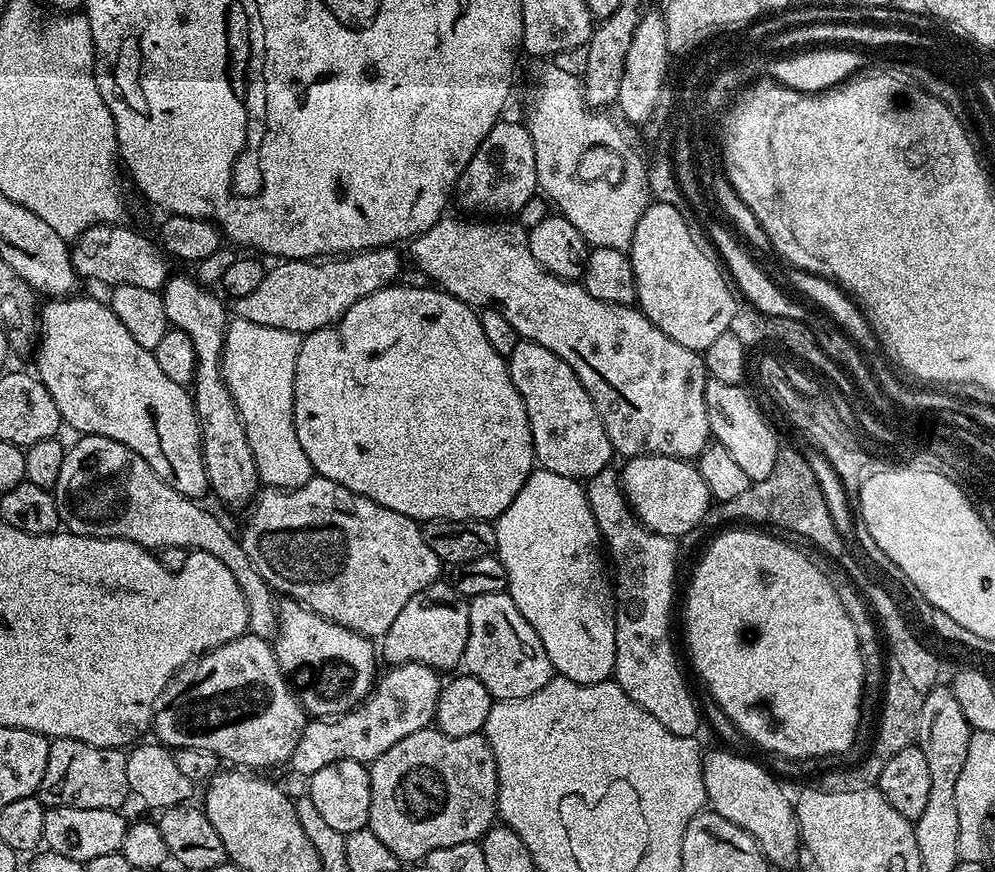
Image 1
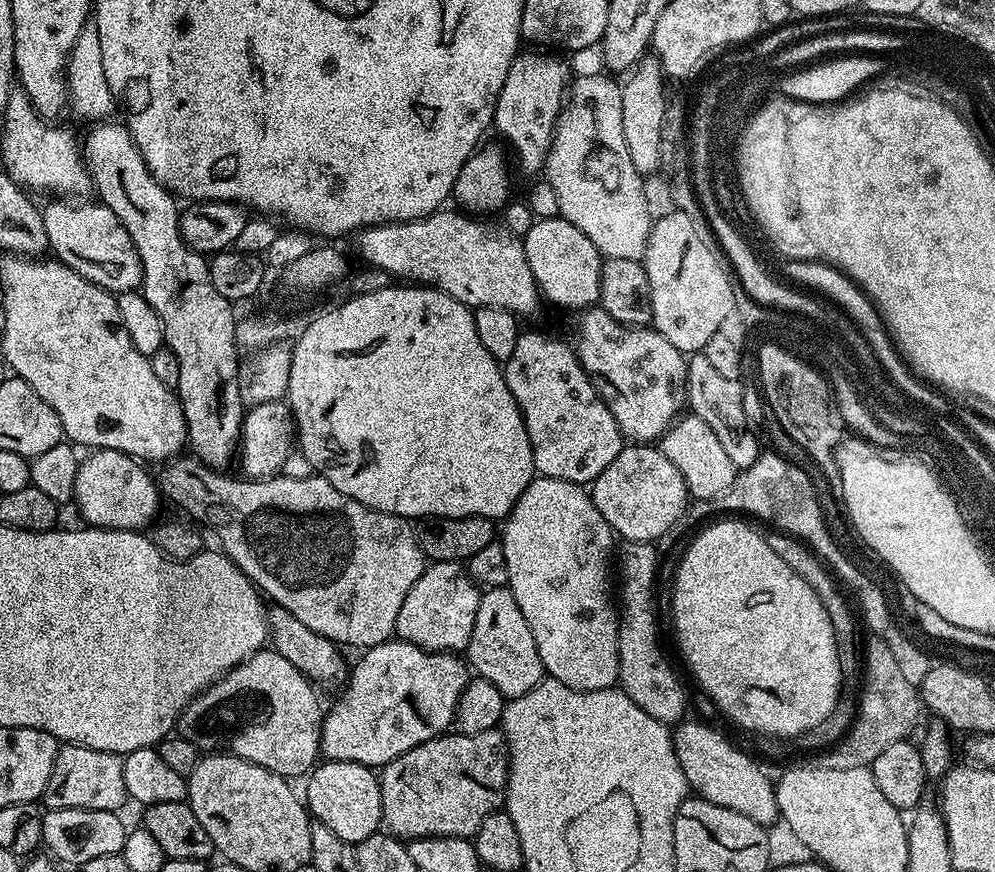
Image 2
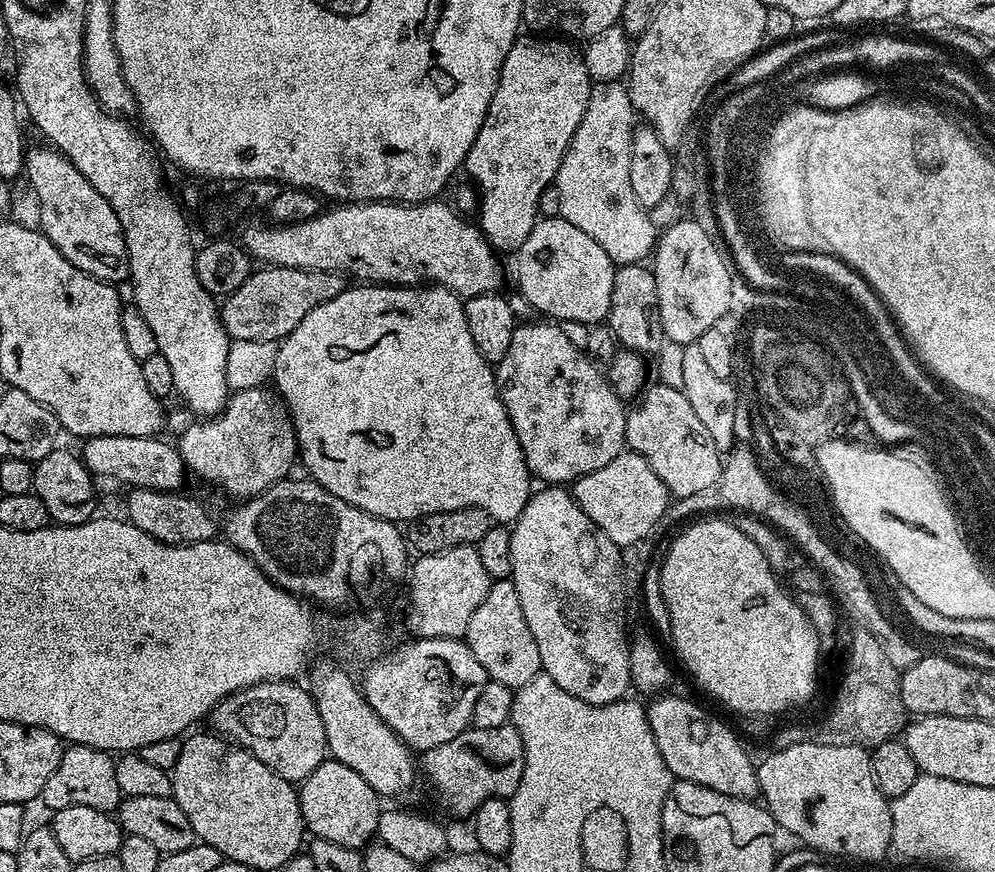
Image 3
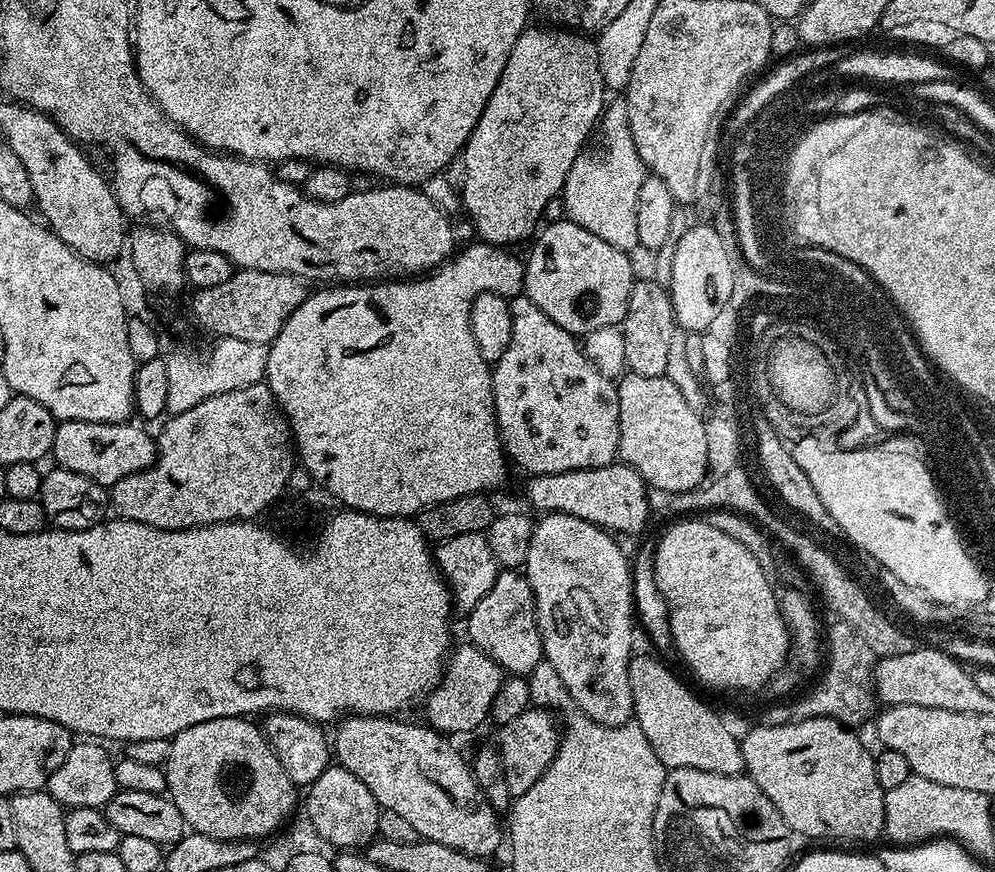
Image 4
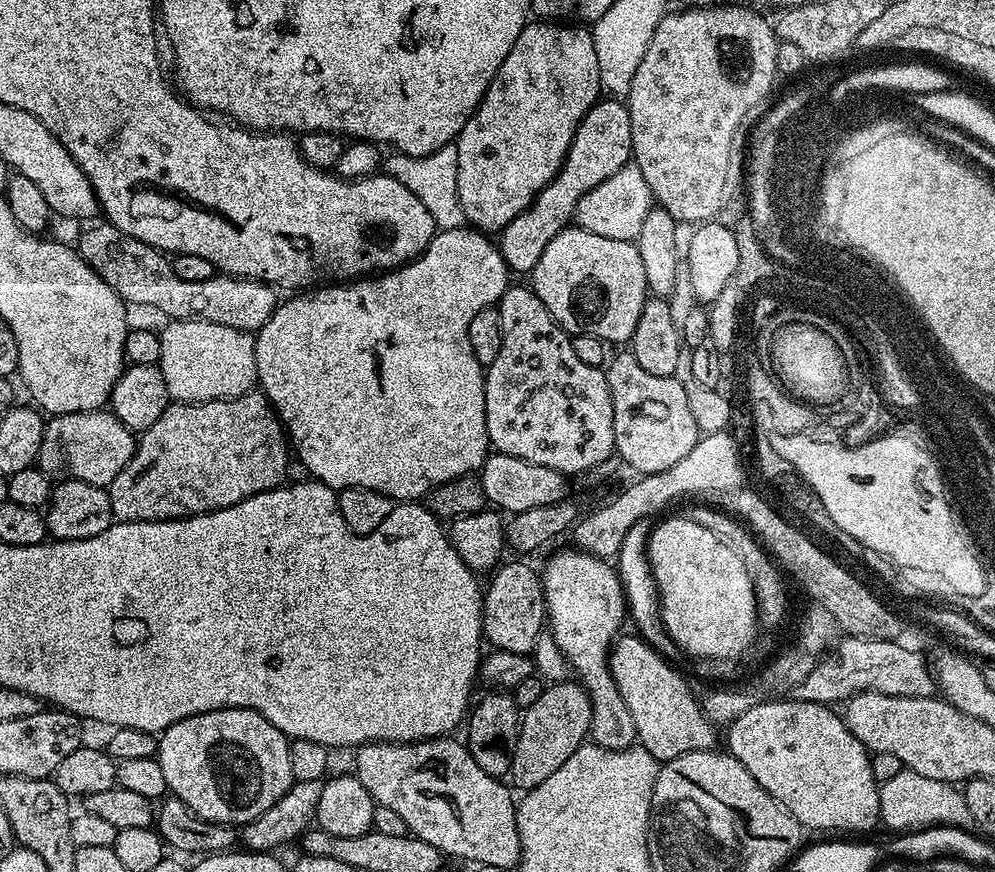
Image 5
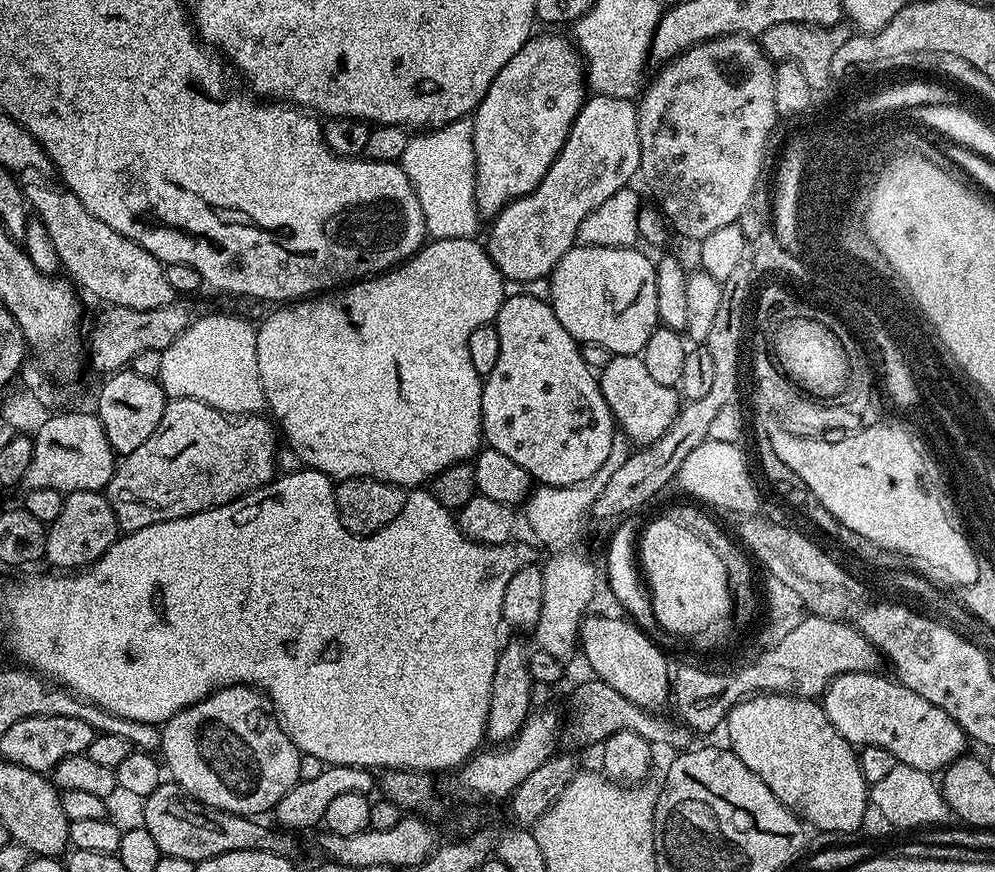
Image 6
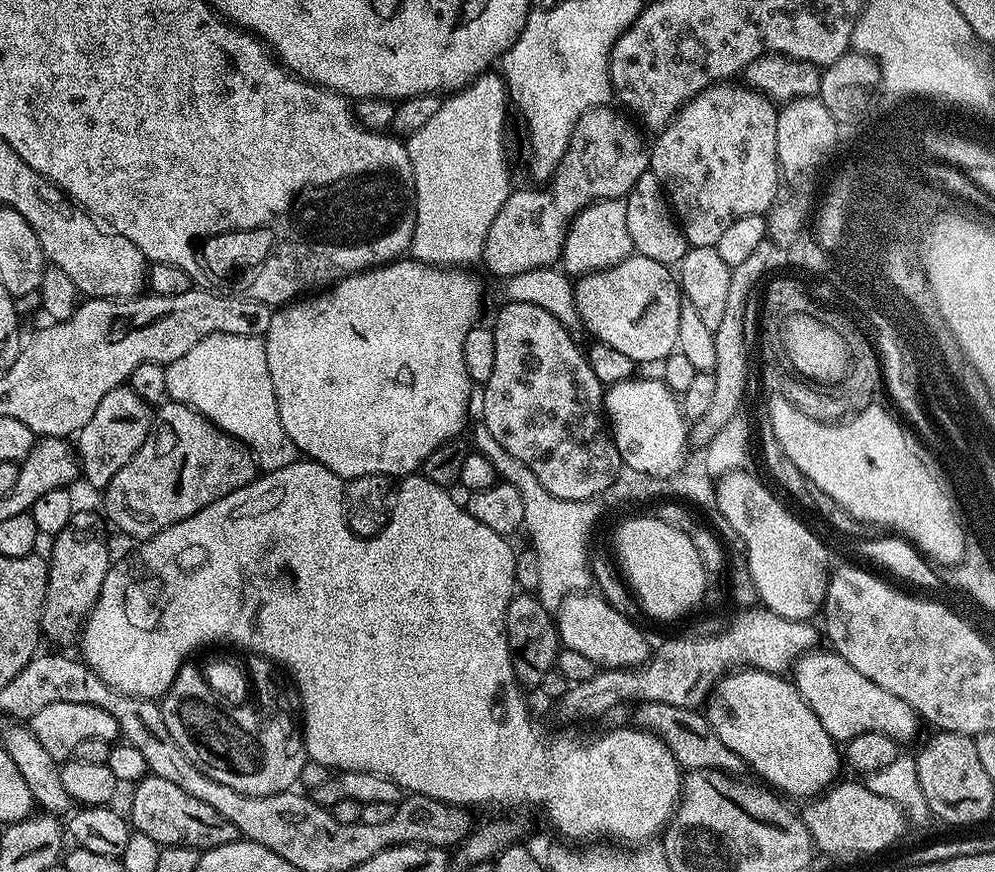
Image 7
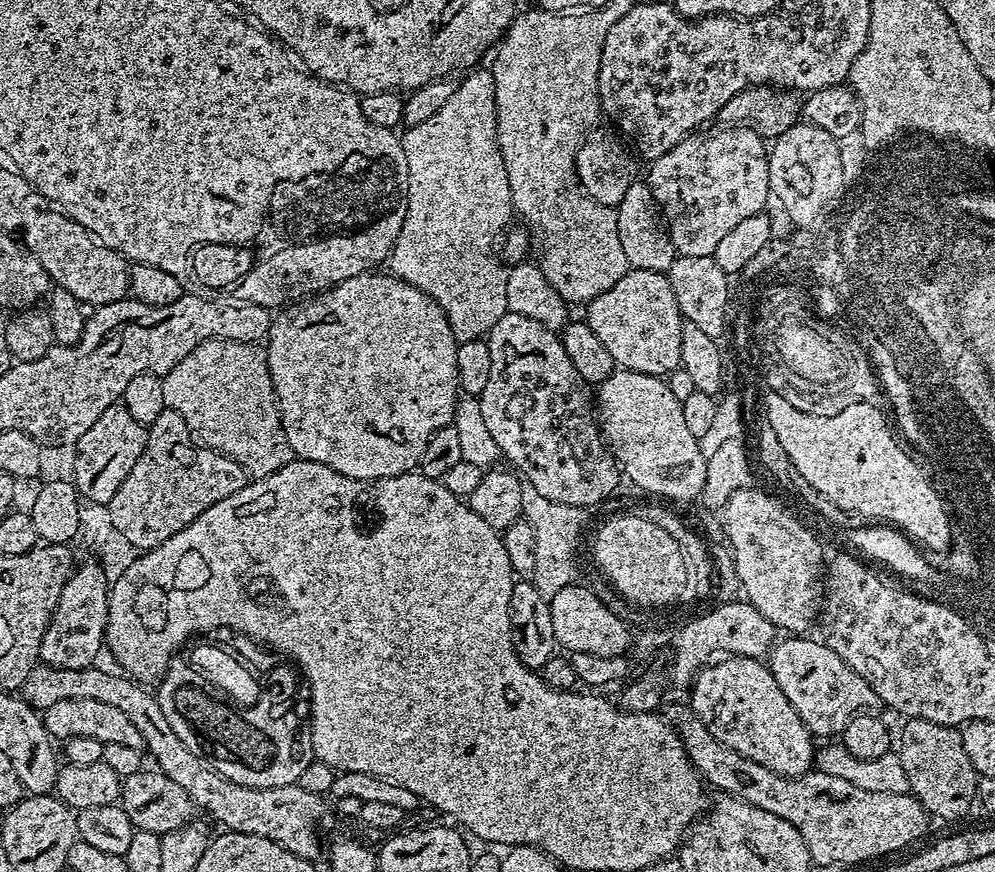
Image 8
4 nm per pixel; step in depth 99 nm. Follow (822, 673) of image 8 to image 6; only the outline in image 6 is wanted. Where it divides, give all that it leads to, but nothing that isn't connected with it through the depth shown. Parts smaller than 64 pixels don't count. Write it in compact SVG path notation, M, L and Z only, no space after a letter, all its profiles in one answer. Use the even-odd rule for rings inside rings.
M876 672L842 674L828 683L822 697L826 718L853 746L883 746L894 754L897 762L914 766L929 774L939 773L965 755L970 741L963 730L934 702L926 702L922 694L914 694L895 678L880 676Z

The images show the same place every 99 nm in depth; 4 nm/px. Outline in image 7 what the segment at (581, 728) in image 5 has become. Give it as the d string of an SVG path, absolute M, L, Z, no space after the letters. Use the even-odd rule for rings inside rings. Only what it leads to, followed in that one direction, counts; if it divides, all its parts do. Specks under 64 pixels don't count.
M640 702L634 708L634 724L641 730L655 734L668 747L670 754L674 754L676 763L681 769L719 768L721 770L736 770L742 761L718 738L716 731L710 726L707 715L695 708L682 706L666 706L662 702Z

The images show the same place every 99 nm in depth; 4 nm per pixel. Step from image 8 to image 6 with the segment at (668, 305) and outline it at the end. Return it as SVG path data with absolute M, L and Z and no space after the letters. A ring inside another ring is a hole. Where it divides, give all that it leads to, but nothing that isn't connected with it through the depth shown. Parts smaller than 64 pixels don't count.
M580 242L553 267L550 273L552 309L558 322L581 345L597 344L612 356L635 356L643 353L647 340L661 323L656 265L638 249Z

